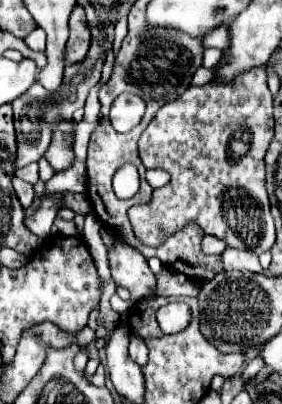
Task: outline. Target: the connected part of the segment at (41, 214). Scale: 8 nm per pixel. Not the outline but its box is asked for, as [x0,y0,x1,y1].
[24,200,58,240]

